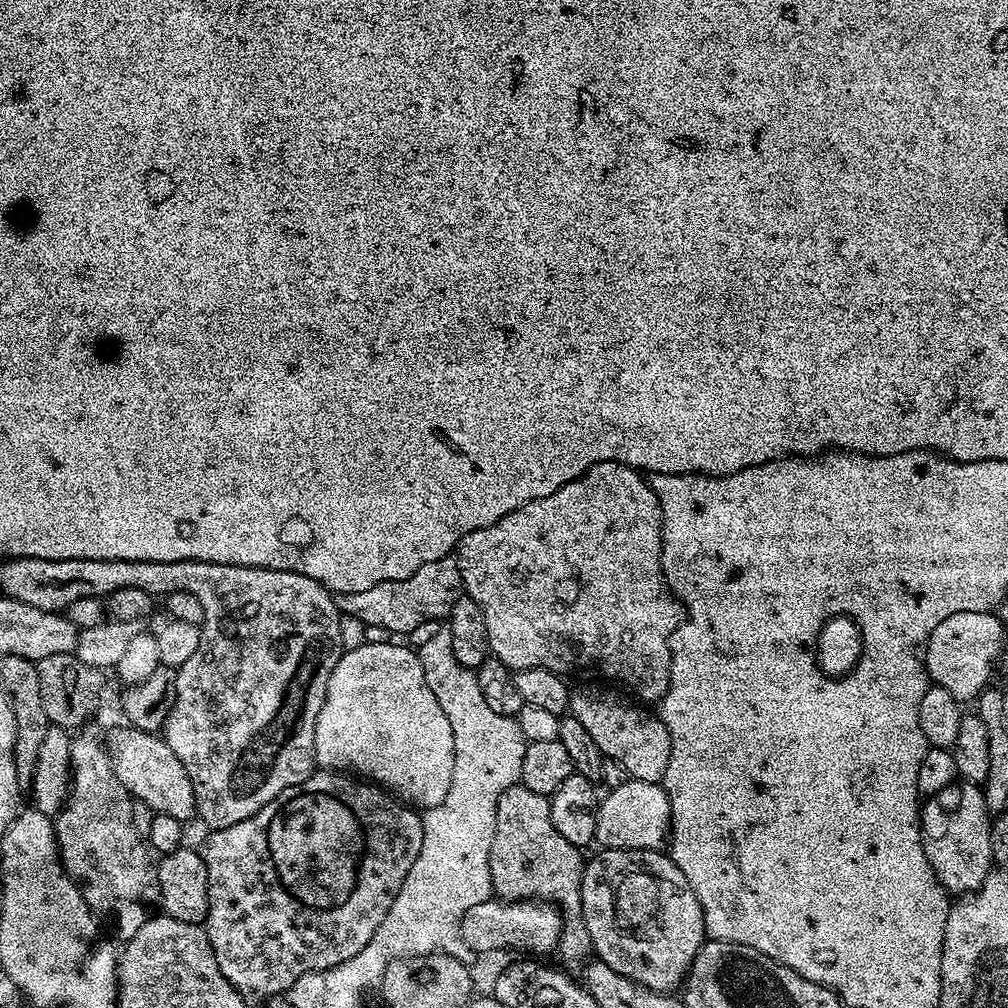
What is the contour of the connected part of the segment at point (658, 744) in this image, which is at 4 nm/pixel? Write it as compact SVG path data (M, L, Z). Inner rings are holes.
M608 688L575 689L569 697L569 709L589 731L605 757L624 764L631 779L661 783L672 749L669 731L659 715L650 714L636 706L635 701L628 700Z

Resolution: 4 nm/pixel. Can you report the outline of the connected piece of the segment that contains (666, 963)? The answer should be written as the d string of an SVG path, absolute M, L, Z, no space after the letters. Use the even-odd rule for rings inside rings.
M606 848L597 853L584 865L580 891L580 915L584 917L584 925L590 934L593 953L610 966L610 970L618 970L620 976L655 992L675 993L683 985L688 967L706 939L704 911L698 902L698 894L690 886L686 874L678 870L671 855L663 851Z

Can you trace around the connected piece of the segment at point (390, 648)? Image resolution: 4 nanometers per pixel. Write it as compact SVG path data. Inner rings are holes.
M364 643L341 655L330 674L326 698L314 726L314 754L321 769L359 774L391 790L401 801L427 810L450 794L450 782L454 782L454 730L446 710L438 706L438 698L426 686L426 674L417 653L394 643Z

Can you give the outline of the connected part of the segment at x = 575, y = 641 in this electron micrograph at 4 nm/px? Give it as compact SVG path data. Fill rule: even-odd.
M611 460L594 465L589 472L585 472L577 480L572 480L566 486L554 490L554 494L546 494L546 498L534 498L518 510L498 518L498 522L466 533L457 544L454 555L461 574L463 591L474 602L478 602L478 610L482 610L482 618L486 618L486 634L491 655L503 662L507 668L513 670L545 668L561 674L568 674L571 668L597 668L602 675L632 688L633 697L641 696L644 700L659 702L663 700L670 686L672 635L686 618L680 601L672 595L671 588L664 582L664 571L660 569L660 551L663 549L664 519L651 483L637 469Z

